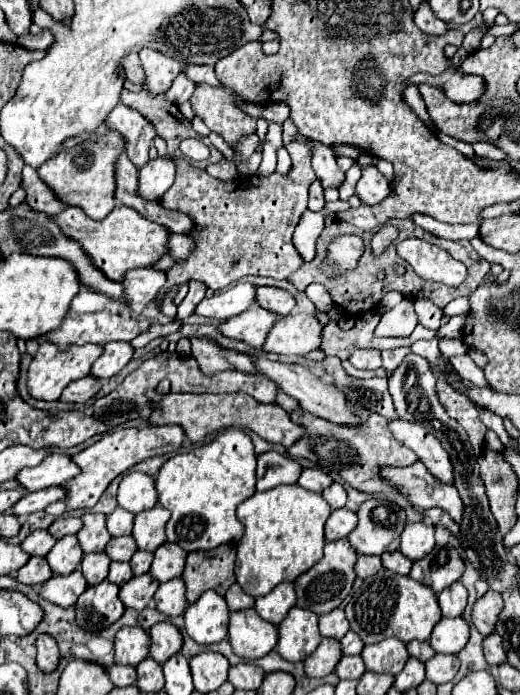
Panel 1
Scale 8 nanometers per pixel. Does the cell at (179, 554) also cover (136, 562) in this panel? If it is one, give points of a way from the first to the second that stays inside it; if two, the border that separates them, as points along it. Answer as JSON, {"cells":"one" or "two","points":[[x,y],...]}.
{"cells":"two","points":[[148,574],[154,559],[154,552]]}

